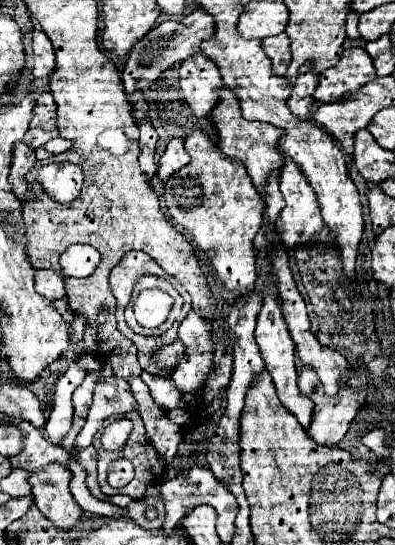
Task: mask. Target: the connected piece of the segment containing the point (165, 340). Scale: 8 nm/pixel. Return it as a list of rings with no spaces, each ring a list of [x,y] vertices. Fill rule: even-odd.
[[[117,306],[115,314],[119,314],[119,316],[117,316],[119,330],[121,330],[129,340],[133,340],[135,346],[137,346],[137,350],[139,350],[139,364],[141,364],[141,368],[147,370],[147,372],[153,374],[153,376],[169,378],[169,376],[171,376],[171,370],[157,366],[157,362],[153,360],[153,354],[155,354],[161,346],[171,344],[171,342],[177,340],[177,338],[175,338],[177,322],[173,322],[173,326],[171,326],[163,336],[157,336],[157,338],[145,338],[145,336],[139,336],[139,334],[133,334],[133,332],[131,332],[131,328],[127,326],[127,322],[125,322],[125,318],[123,318],[123,308],[121,308],[121,306]]]

